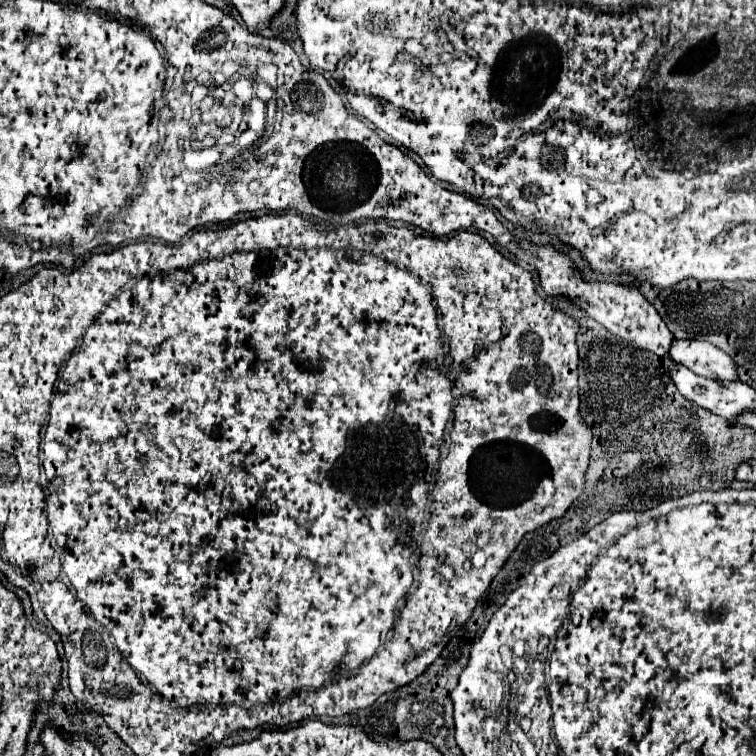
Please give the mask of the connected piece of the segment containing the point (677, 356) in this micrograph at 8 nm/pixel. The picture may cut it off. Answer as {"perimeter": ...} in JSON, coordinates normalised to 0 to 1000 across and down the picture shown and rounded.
{"perimeter":[[[892,450],[886,474],[918,495],[942,503],[976,503],[971,476],[952,460],[926,450]]]}

